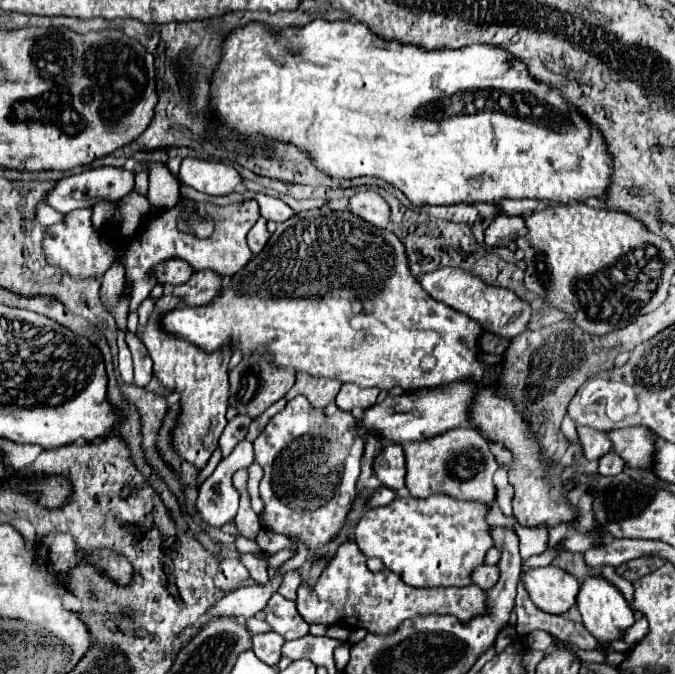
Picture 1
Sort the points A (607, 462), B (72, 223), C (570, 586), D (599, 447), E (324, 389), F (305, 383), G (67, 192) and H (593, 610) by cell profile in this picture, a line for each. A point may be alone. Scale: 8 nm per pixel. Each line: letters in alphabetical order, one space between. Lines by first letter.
A
B
C
D
E F
G
H

